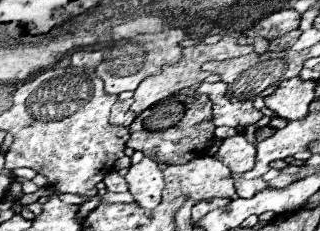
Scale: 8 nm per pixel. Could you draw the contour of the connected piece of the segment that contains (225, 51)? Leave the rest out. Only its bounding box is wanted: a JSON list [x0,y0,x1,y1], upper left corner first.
[131,36,253,114]

